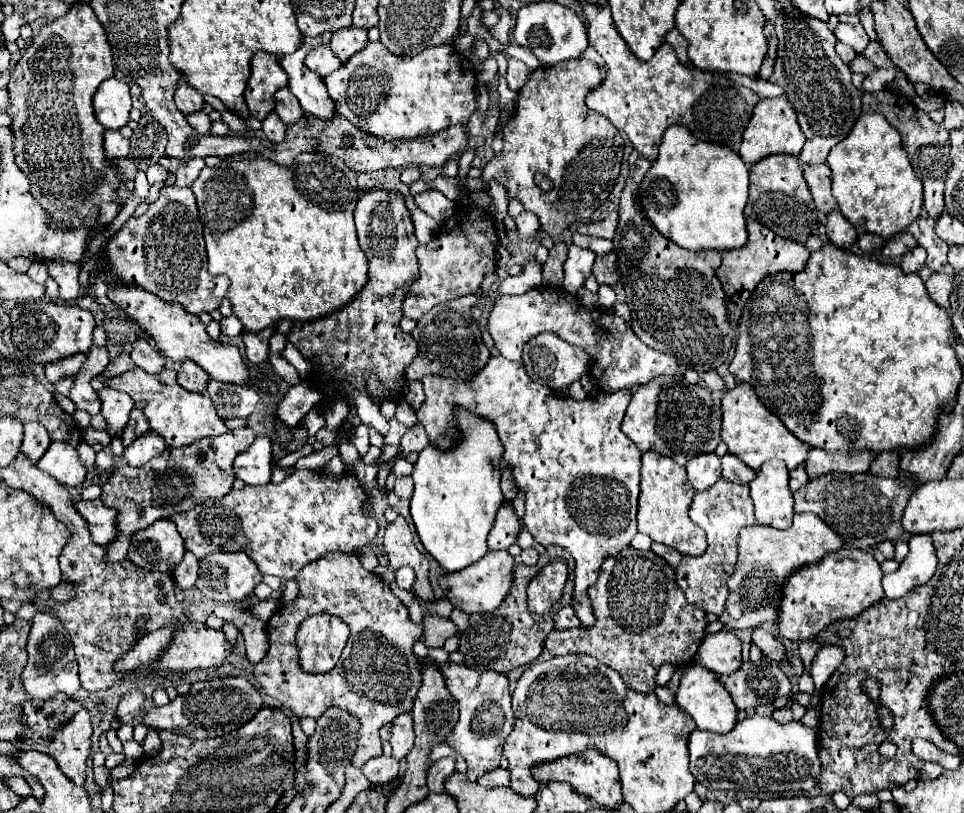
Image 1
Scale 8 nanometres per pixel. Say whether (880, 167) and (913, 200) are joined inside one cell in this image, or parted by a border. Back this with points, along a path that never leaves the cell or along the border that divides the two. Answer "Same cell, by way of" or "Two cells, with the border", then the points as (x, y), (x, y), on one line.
Same cell, by way of (903, 181)

